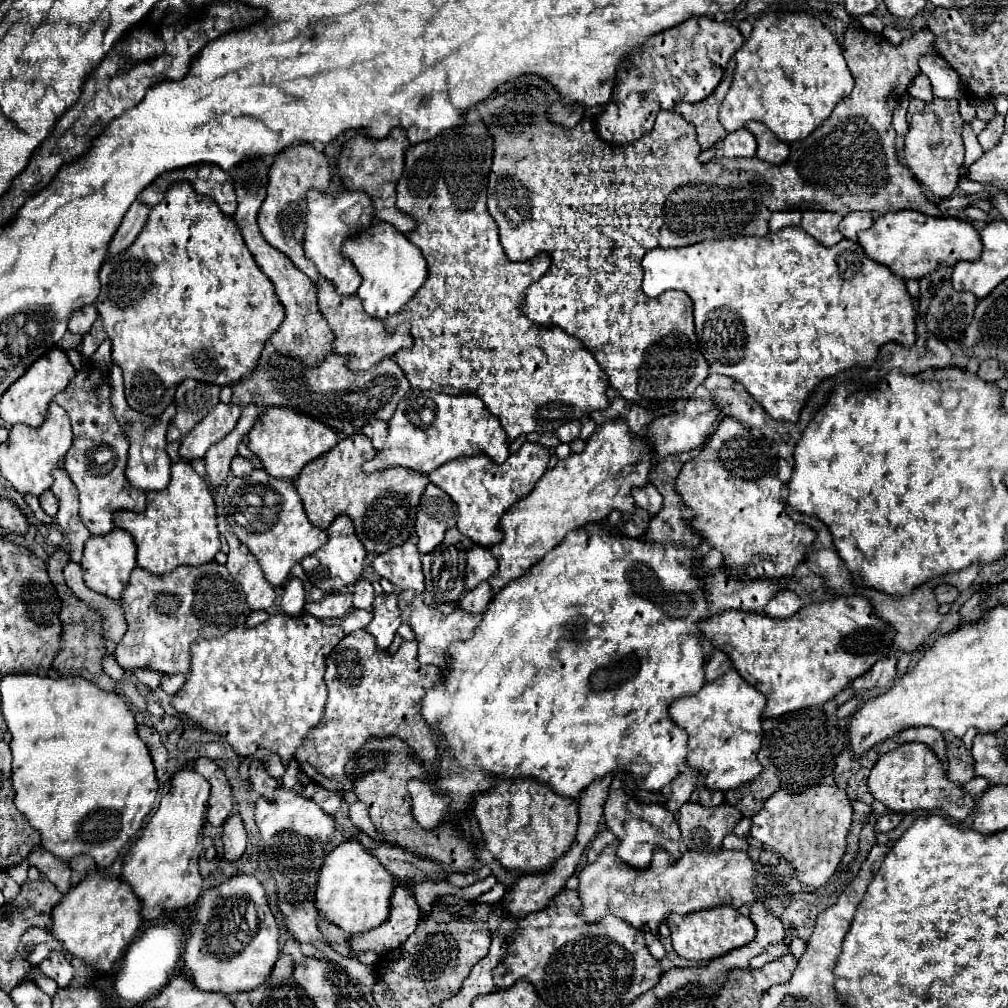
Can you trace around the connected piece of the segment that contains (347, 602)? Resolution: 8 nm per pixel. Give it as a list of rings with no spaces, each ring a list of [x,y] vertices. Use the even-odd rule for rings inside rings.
[[[330,593],[318,603],[306,603],[306,613],[314,617],[344,617],[352,611],[352,595],[350,593]]]

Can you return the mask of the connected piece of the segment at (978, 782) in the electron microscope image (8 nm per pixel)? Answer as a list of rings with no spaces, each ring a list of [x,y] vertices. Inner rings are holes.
[[[974,777],[970,783],[964,785],[964,789],[970,793],[970,795],[982,795],[988,787],[988,781],[984,777]]]

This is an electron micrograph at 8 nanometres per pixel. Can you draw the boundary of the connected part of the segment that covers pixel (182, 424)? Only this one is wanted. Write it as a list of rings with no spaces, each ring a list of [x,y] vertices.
[[[184,379],[174,395],[176,417],[168,427],[168,441],[180,441],[192,431],[202,417],[206,417],[218,403],[220,387],[212,383],[202,383],[196,379]]]

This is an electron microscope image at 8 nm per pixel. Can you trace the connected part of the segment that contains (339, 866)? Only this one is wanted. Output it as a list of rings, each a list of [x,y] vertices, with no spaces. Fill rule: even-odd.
[[[344,841],[326,857],[320,869],[314,905],[326,921],[338,925],[348,935],[354,935],[370,931],[370,927],[378,927],[378,923],[386,919],[386,907],[390,905],[392,891],[392,875],[376,859],[372,859],[368,851],[362,851],[358,843]]]

